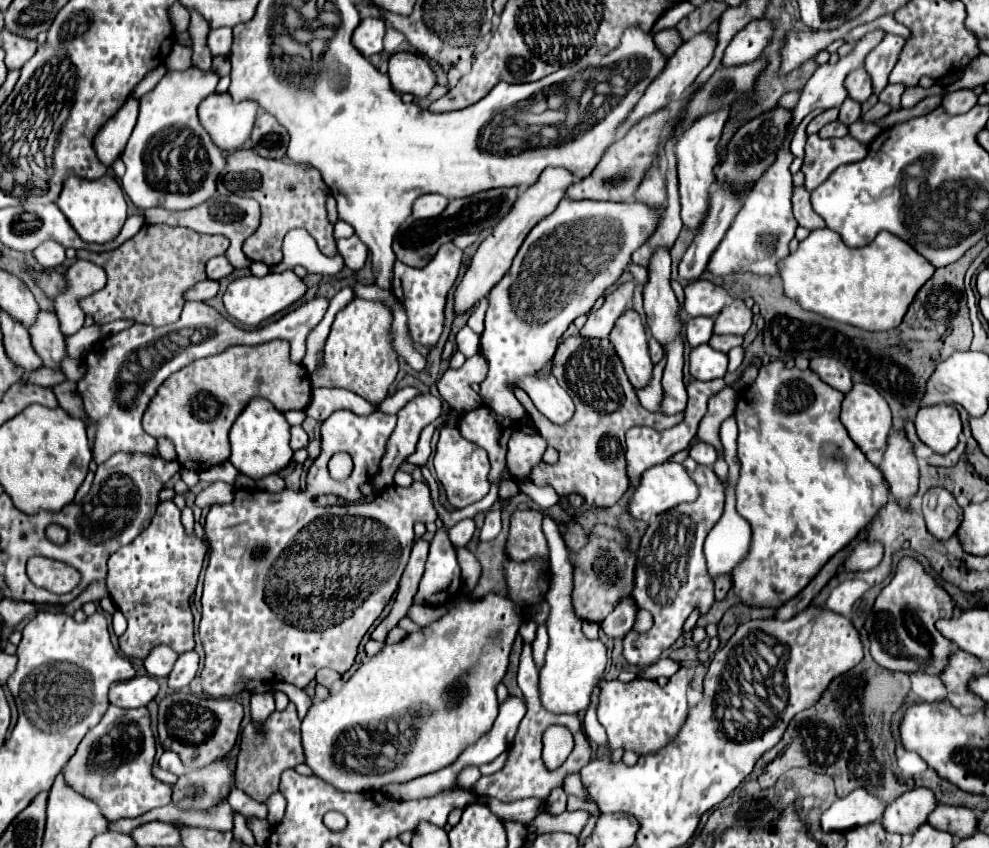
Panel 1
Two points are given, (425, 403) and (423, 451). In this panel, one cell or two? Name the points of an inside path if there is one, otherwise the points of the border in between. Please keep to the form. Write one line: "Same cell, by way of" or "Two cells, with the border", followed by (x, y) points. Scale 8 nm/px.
Two cells, with the border (405, 461), (407, 457), (409, 457), (415, 452), (416, 446), (418, 444), (423, 429), (429, 424), (436, 421), (443, 414)

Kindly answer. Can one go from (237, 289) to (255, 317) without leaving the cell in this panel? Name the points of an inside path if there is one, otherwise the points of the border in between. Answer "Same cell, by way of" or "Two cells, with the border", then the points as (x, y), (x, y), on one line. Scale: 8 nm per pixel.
Same cell, by way of (250, 302)

